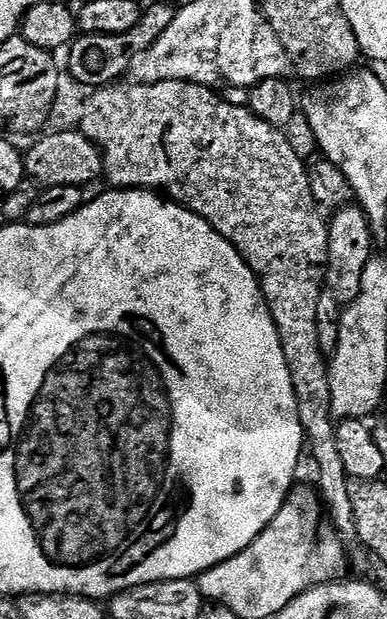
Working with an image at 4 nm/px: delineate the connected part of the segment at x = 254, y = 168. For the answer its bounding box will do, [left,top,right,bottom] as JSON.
[79,80,357,543]

